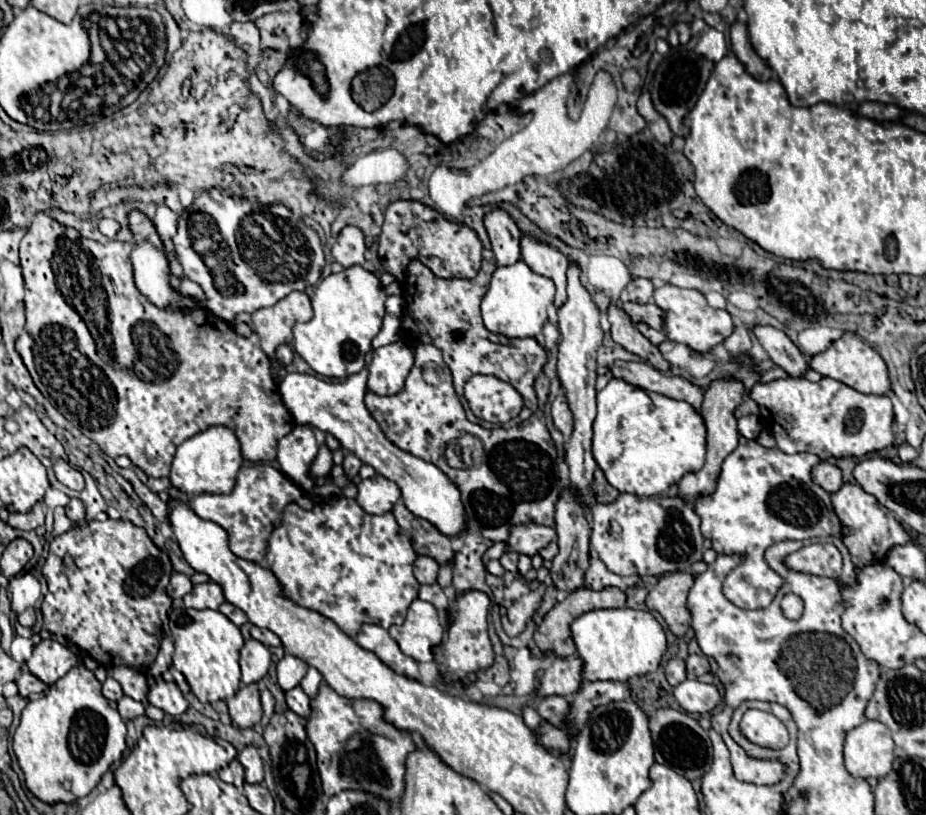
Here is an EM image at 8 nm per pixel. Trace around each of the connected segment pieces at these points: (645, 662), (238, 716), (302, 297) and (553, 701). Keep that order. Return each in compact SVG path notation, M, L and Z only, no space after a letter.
M599 609L583 613L571 623L571 637L583 661L581 677L589 681L627 683L631 677L651 673L659 667L667 647L665 633L657 619L649 611L635 609Z
M243 685L235 697L227 699L229 715L233 725L239 729L249 729L261 721L261 701L259 701L259 689L257 685Z
M293 291L277 305L259 309L253 313L253 329L261 337L261 347L267 355L273 355L277 345L291 343L291 329L297 321L309 321L313 317L311 301L305 293Z
M551 695L551 697L545 697L539 701L537 705L537 711L539 715L553 723L553 725L563 725L563 719L565 719L565 709L569 707L567 699L565 697L559 697L559 695Z

